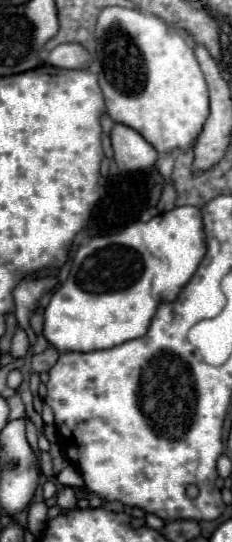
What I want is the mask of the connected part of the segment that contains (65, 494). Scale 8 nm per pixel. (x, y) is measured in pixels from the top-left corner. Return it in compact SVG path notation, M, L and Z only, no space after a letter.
M63 488L57 492L57 504L63 508L63 510L71 510L77 506L77 496L75 496L75 490L73 488Z

